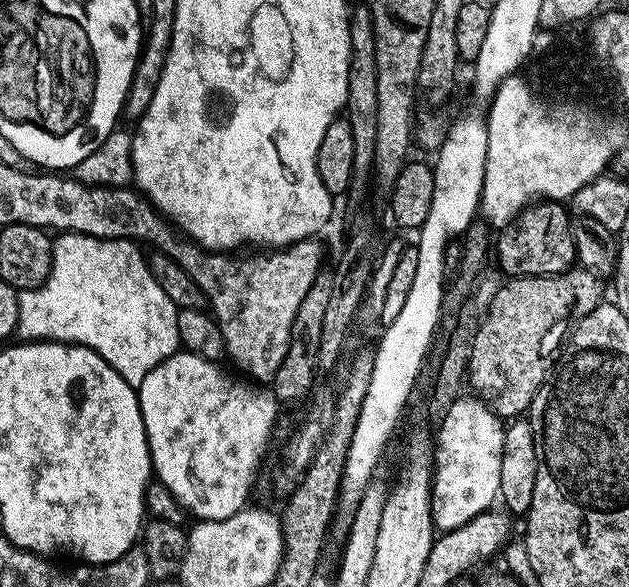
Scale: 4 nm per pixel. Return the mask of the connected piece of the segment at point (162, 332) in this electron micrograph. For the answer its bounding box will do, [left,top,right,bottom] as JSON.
[16,232,182,388]

